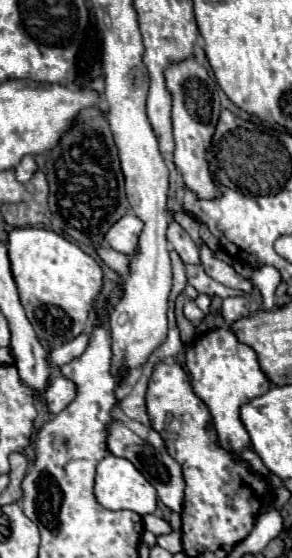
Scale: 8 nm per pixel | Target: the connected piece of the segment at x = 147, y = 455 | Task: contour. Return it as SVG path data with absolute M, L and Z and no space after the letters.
M114 420L110 426L108 426L108 450L114 454L114 456L120 456L120 458L128 458L144 476L146 480L156 488L158 492L158 500L168 506L170 510L174 512L182 512L182 504L184 504L184 488L186 488L186 482L184 482L184 476L182 476L182 468L180 464L166 452L166 448L160 448L156 450L154 446L150 446L146 440L142 440L140 436L136 436L132 430L128 430L122 422Z

